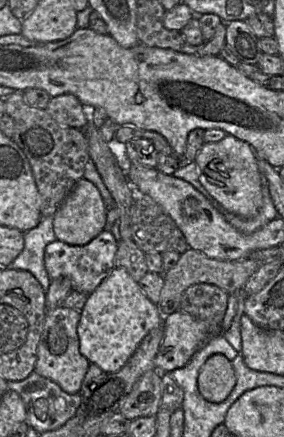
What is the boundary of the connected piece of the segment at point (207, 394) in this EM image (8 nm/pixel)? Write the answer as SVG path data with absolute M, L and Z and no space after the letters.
M222 354L211 356L200 370L197 386L201 396L211 403L223 402L236 384L230 360Z

